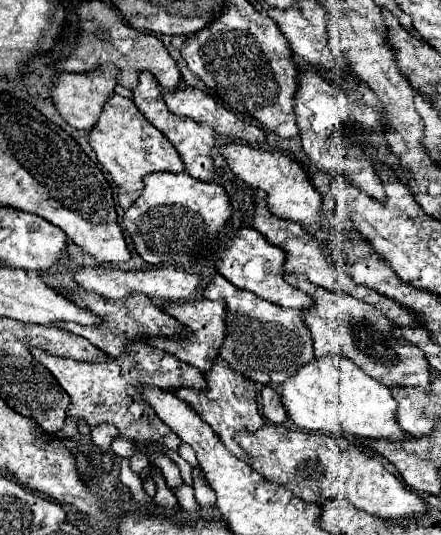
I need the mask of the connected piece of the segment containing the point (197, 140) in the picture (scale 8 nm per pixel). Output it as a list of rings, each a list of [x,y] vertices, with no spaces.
[[[142,71],[138,77],[138,85],[132,89],[132,101],[134,105],[140,109],[140,113],[158,129],[162,131],[168,141],[174,145],[174,149],[178,151],[180,159],[186,165],[186,173],[192,175],[194,179],[200,181],[212,181],[212,171],[214,171],[214,163],[212,163],[212,149],[214,149],[214,131],[208,125],[196,123],[188,117],[178,117],[172,111],[168,111],[168,107],[162,101],[162,91],[158,89],[156,79],[152,77],[152,73]]]

